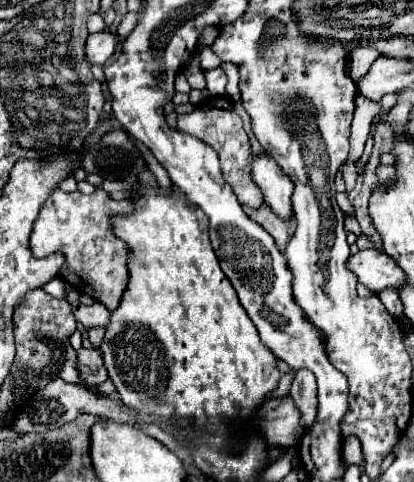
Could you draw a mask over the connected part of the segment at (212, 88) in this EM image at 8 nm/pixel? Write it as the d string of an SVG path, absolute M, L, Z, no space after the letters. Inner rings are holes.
M211 69L211 71L205 71L205 81L207 81L207 91L215 97L219 95L225 95L225 85L227 85L227 77L223 73L223 69Z

